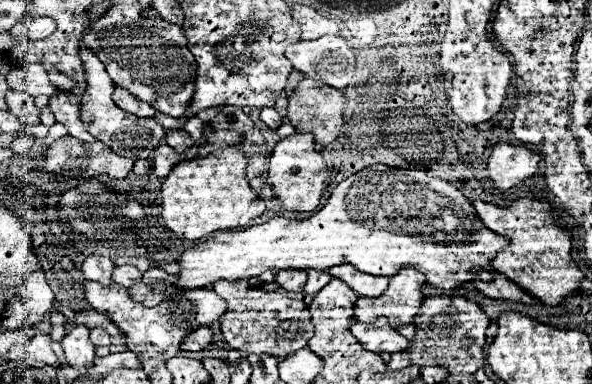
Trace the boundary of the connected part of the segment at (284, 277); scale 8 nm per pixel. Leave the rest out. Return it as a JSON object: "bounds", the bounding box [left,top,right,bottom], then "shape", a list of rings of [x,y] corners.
{"bounds":[275,269,307,291],"shape":[[[283,269],[275,275],[275,279],[287,291],[303,291],[307,283],[307,273],[299,273],[299,269]]]}

